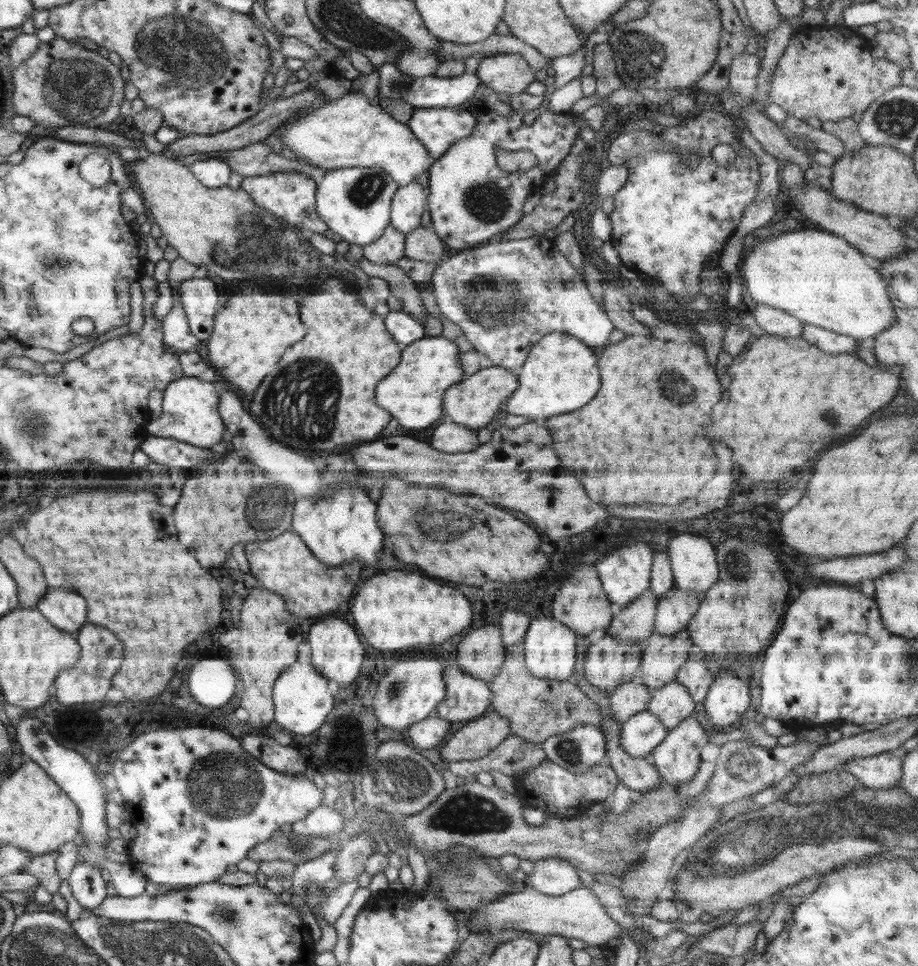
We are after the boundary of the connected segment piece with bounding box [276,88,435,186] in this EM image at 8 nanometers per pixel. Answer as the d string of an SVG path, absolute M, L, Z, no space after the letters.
M356 88L348 90L342 98L326 102L322 108L294 122L288 122L287 119L276 131L280 131L282 143L290 149L290 158L319 166L326 172L340 168L379 165L399 186L415 182L418 176L429 172L435 161L407 124L397 122L388 113L384 113L379 104L370 104L362 90Z

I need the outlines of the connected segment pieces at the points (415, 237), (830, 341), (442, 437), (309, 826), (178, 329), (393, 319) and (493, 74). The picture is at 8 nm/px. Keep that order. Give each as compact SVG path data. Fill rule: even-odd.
M418 226L414 232L405 235L404 254L412 260L440 265L446 257L446 249L434 229Z
M805 324L803 339L809 343L818 346L820 350L828 352L828 354L856 354L857 340L845 335L840 335L810 324Z
M452 422L440 424L434 430L430 446L436 450L454 454L474 450L480 446L477 430Z
M318 805L303 820L292 824L293 834L301 836L328 836L332 838L342 828L345 818L333 807Z
M178 303L162 319L163 339L168 350L174 352L194 352L200 340L189 330L187 314L183 306Z
M406 310L389 311L384 322L387 332L402 348L426 337L424 326Z
M498 54L481 59L477 78L494 92L520 94L535 80L535 73L520 54Z

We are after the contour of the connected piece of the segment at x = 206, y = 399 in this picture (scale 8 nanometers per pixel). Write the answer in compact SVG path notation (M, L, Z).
M184 376L170 382L163 397L162 414L148 426L148 432L154 437L175 438L205 449L222 441L226 425L218 413L221 397L216 383L200 380L199 377Z

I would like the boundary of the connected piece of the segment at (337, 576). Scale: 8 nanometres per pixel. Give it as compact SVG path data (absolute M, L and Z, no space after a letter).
M291 530L262 542L262 546L258 541L246 544L246 556L250 562L252 576L262 584L262 588L282 596L286 602L286 610L299 620L313 619L314 614L320 618L322 614L328 614L329 617L342 604L349 603L348 598L355 594L358 580L362 580L360 570L365 568L360 560L344 562L340 566L328 566L320 562L300 536Z

